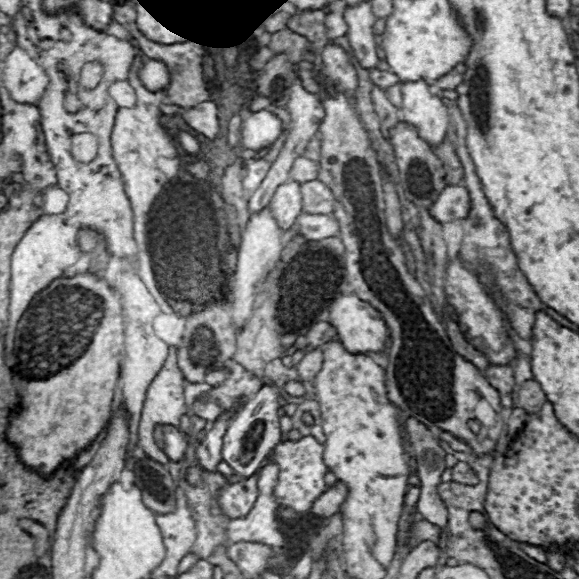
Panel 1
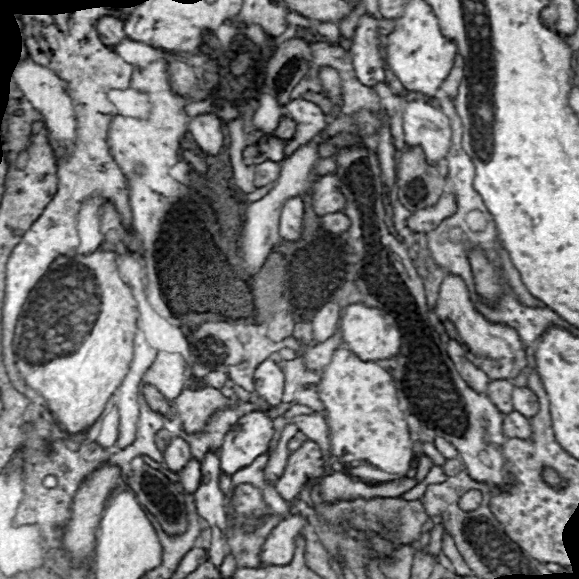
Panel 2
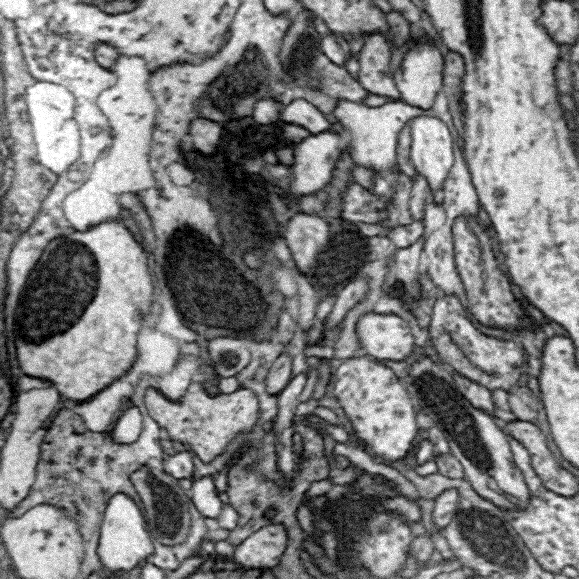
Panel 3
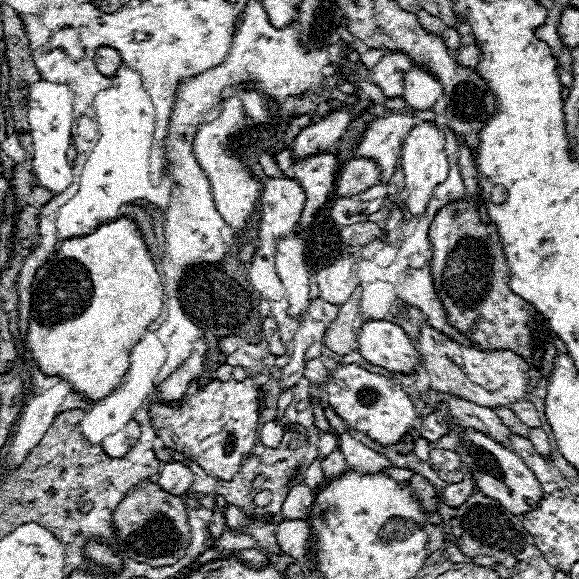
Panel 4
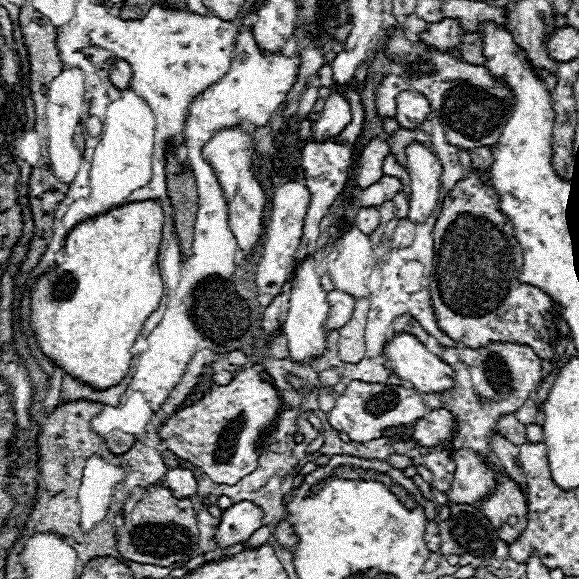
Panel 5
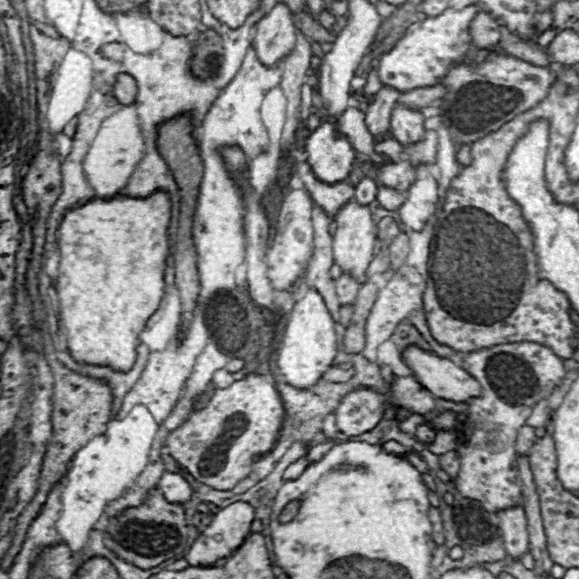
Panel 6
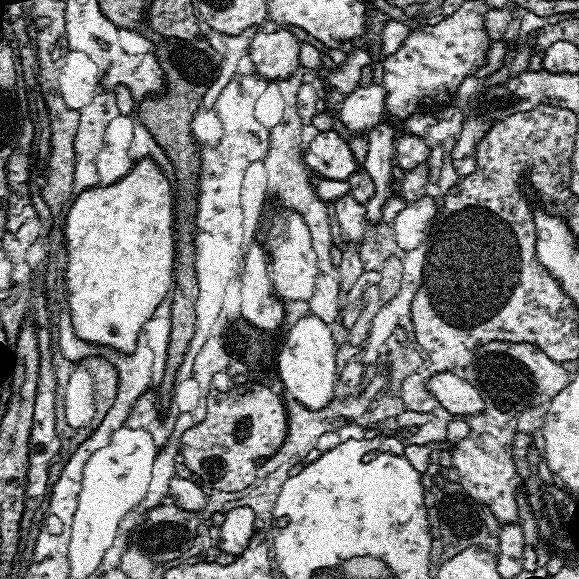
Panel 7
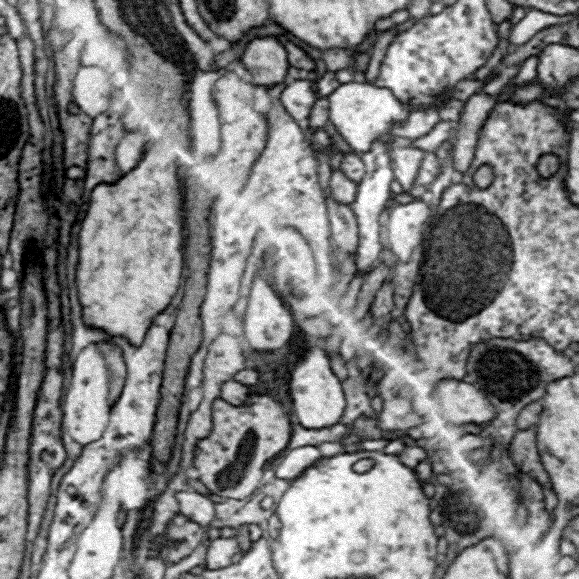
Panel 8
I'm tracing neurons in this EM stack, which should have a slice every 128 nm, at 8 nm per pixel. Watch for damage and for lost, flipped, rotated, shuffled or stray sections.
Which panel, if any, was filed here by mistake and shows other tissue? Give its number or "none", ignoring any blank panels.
none

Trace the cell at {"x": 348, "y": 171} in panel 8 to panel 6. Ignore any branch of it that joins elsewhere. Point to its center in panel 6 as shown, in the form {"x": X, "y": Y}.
{"x": 366, "y": 193}

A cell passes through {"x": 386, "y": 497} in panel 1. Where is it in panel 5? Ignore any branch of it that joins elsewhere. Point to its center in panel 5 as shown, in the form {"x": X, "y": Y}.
{"x": 366, "y": 409}

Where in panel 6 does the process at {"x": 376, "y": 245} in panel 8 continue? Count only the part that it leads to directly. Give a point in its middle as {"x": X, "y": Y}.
{"x": 379, "y": 115}

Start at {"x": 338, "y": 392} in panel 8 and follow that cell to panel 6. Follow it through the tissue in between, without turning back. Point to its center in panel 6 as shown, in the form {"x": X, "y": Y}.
{"x": 309, "y": 348}

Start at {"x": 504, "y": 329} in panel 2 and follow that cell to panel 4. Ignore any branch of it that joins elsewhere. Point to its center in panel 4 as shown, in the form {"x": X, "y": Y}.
{"x": 506, "y": 371}

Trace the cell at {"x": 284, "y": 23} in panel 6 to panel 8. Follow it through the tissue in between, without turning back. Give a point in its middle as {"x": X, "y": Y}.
{"x": 268, "y": 59}

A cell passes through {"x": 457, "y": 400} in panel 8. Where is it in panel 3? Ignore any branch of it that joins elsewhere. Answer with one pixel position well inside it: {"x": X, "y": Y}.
{"x": 388, "y": 337}

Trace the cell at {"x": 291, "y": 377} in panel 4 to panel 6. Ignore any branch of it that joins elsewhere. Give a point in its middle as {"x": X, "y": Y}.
{"x": 346, "y": 288}

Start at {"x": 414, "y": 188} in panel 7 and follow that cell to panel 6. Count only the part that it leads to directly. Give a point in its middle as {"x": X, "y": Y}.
{"x": 397, "y": 177}

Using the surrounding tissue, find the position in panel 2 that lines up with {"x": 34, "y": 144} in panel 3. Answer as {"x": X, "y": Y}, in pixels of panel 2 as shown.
{"x": 39, "y": 145}

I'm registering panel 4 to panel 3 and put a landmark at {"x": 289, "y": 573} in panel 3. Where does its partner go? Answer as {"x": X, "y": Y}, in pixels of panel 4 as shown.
{"x": 292, "y": 578}

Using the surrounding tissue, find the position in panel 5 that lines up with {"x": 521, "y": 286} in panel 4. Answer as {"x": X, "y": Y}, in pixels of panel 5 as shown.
{"x": 528, "y": 277}

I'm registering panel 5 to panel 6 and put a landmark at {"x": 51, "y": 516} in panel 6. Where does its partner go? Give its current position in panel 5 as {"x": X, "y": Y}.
{"x": 62, "y": 521}

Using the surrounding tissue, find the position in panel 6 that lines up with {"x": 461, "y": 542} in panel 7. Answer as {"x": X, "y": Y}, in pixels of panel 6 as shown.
{"x": 465, "y": 540}

